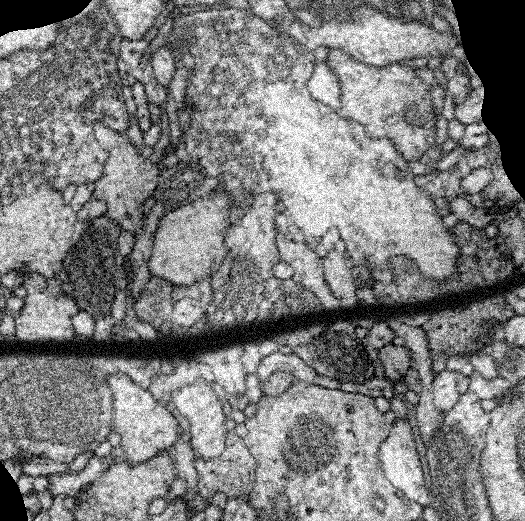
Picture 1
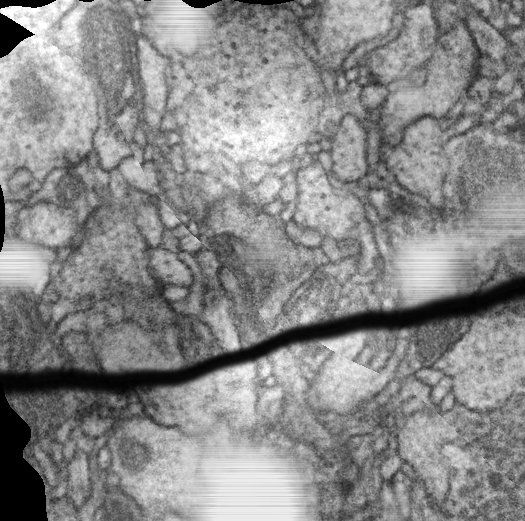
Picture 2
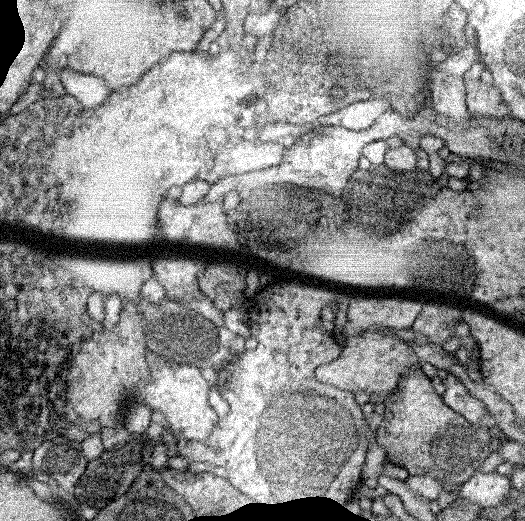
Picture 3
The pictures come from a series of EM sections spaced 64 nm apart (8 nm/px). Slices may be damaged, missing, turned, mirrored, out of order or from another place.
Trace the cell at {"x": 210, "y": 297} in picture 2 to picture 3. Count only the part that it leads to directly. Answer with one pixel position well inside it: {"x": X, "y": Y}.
{"x": 240, "y": 157}

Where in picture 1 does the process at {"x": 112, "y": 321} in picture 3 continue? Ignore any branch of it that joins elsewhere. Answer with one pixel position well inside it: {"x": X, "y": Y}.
{"x": 91, "y": 211}

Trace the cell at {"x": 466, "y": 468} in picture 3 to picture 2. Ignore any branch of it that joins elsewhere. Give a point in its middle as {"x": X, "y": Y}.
{"x": 452, "y": 67}

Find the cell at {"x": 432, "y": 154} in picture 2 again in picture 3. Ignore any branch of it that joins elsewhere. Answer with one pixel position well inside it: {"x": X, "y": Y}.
{"x": 375, "y": 362}

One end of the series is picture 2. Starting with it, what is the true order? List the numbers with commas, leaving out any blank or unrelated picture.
2, 1, 3

